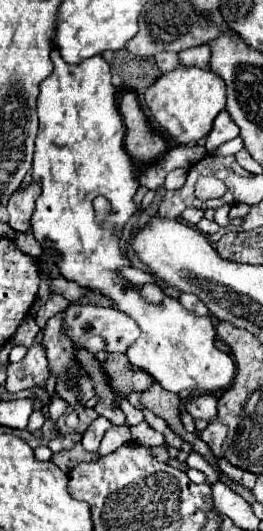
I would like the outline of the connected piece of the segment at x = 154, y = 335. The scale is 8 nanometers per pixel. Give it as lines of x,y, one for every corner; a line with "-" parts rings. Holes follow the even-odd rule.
56,48
52,50
50,58
54,62
54,72
40,84
38,96
40,130
36,136
32,180
40,184
40,196
36,198
36,210
32,216
32,234
42,248
54,250
60,256
56,260
56,266
66,280
106,296
108,300
112,300
116,310
128,314
130,318
134,318
134,322
138,322
140,336
136,338
136,342
130,344
130,350
126,350
128,362
132,366
148,372
168,392
174,394
212,392
218,396
222,390
230,386
236,366
228,354
216,348
216,328
212,324
212,318
196,316
194,312
180,306
178,298
166,294
160,304
146,302
140,296
140,286
134,286
132,282
118,274
120,268
130,266
130,260
126,258
118,240
122,238
122,230
128,224
128,220
140,210
140,206
134,202
134,194
140,184
134,176
134,160
124,150
126,128
114,100
114,86
110,84
110,66
102,56
94,56
72,66
62,60
-
96,196
104,196
112,208
112,214
104,222
98,222
94,214
92,200

